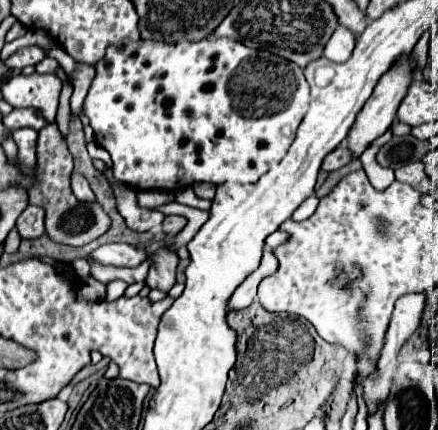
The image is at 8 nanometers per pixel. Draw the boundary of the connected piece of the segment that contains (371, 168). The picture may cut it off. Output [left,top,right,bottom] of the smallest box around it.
[360,131,394,189]

